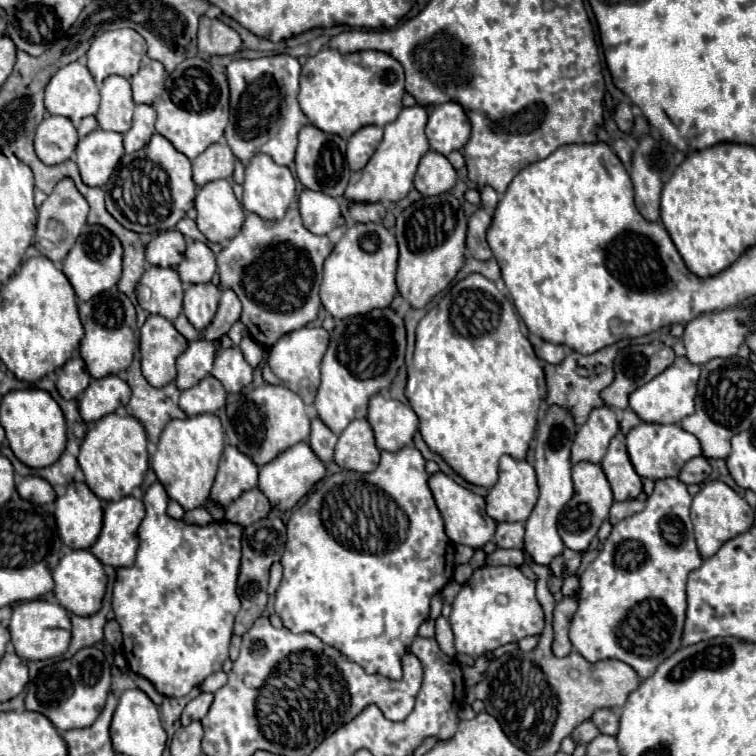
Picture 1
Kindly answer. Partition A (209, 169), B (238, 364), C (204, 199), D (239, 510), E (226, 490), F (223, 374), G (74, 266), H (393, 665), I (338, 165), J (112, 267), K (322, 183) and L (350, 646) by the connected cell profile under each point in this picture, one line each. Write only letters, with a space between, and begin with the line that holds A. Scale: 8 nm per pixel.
A
B F
C
D
E
G J
H L
I K

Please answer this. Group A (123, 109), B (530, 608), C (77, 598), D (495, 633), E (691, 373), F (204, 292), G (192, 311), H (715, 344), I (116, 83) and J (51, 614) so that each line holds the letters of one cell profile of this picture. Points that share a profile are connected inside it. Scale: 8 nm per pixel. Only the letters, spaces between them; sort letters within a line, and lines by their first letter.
A I
B D
C
E
F G
H
J

